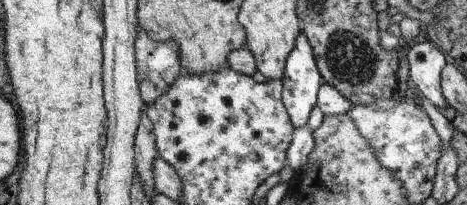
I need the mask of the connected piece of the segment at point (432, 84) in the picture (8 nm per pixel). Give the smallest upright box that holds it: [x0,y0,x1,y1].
[409,38,448,110]

